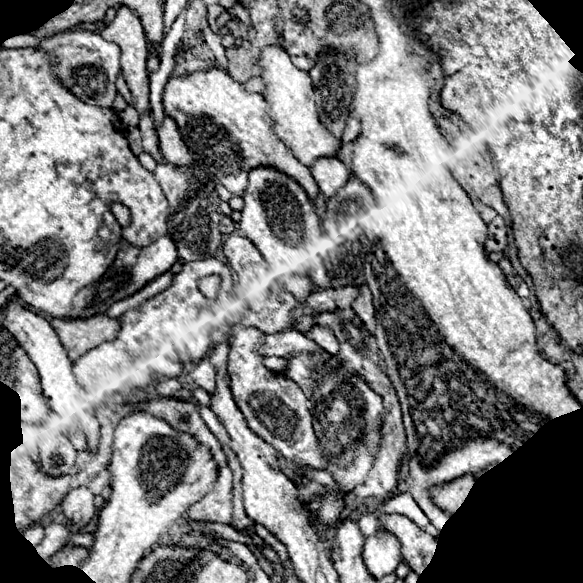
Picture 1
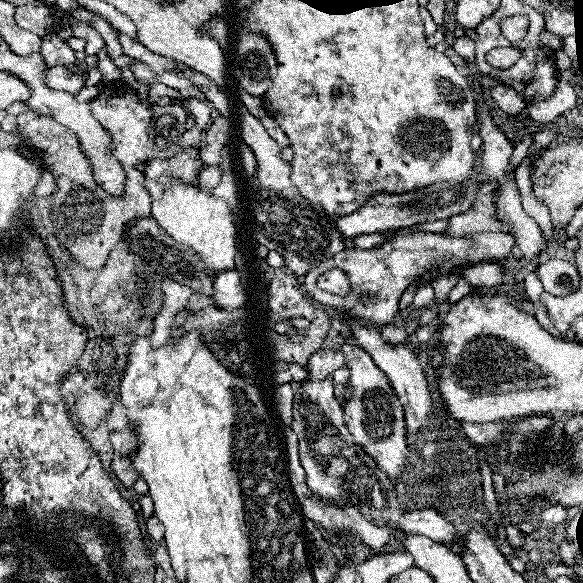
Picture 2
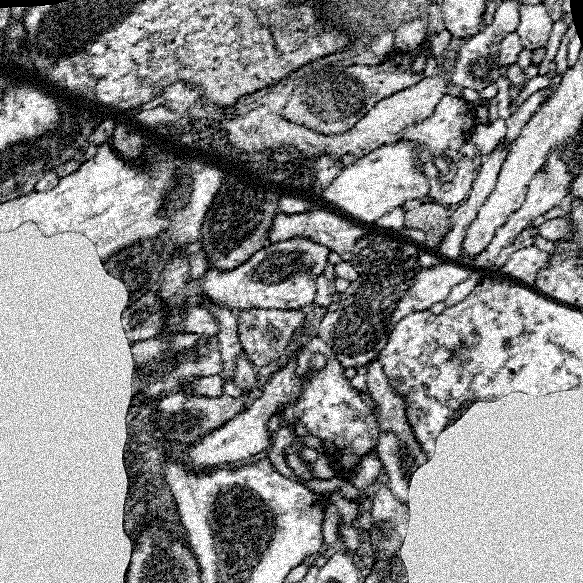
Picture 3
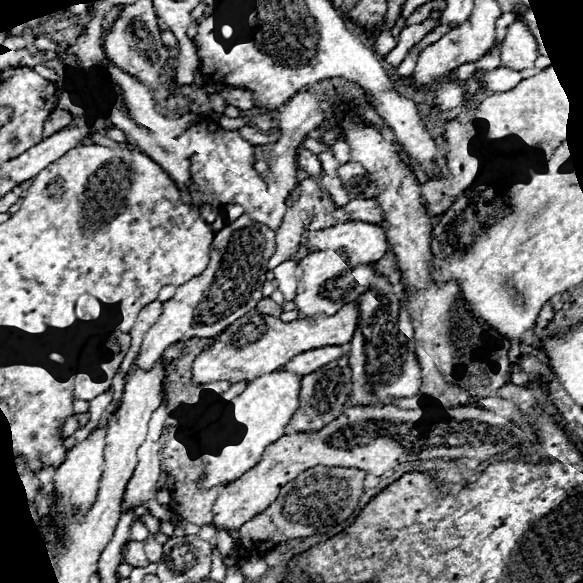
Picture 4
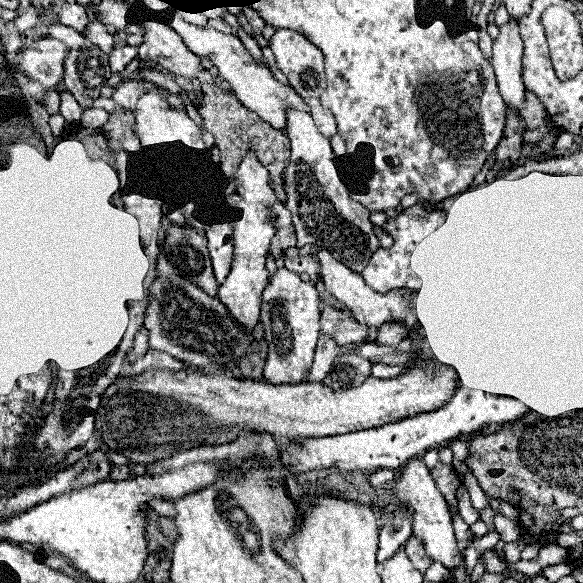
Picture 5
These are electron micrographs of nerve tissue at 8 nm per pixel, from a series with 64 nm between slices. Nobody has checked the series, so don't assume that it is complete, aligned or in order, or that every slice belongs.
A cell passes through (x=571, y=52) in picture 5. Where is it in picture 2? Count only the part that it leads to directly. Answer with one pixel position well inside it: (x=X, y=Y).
(x=515, y=28)

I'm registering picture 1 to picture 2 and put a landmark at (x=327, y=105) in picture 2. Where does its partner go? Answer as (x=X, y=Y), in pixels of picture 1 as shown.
(x=83, y=161)

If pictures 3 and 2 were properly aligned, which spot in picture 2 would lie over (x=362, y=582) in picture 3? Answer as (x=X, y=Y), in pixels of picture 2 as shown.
(x=562, y=251)

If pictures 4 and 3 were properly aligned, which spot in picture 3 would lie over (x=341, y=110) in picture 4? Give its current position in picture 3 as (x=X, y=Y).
(x=207, y=431)

